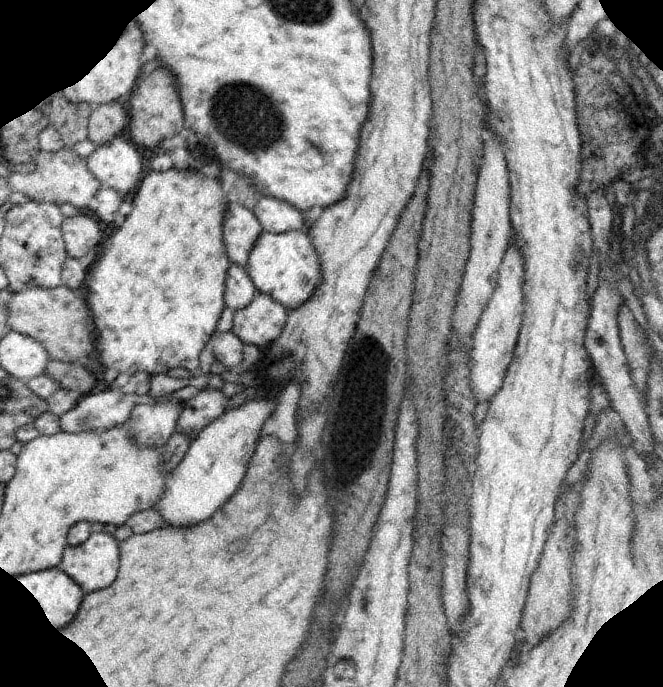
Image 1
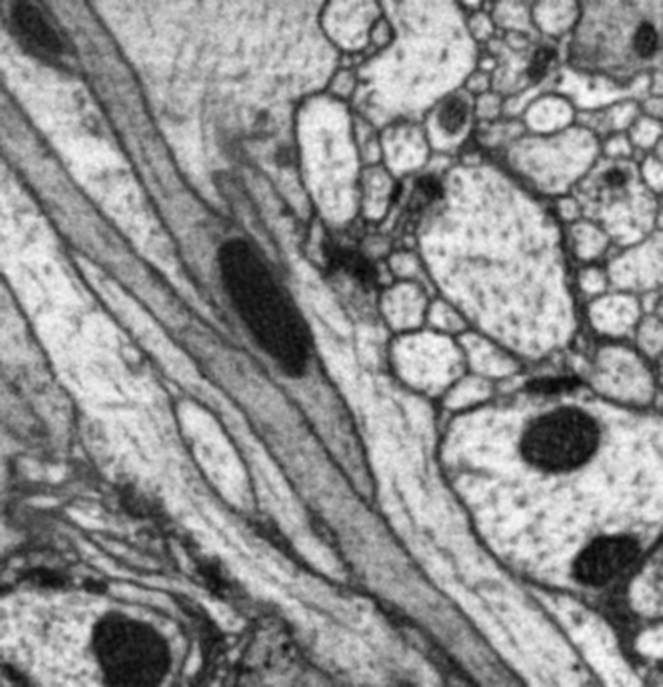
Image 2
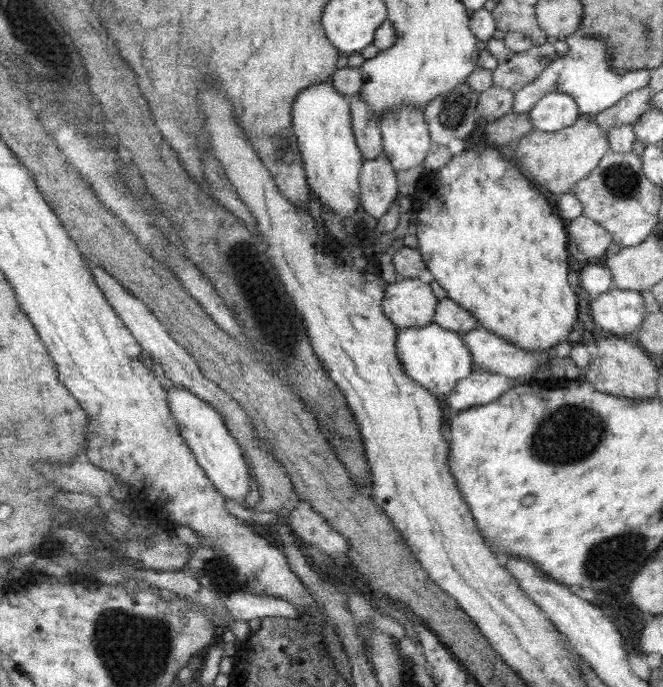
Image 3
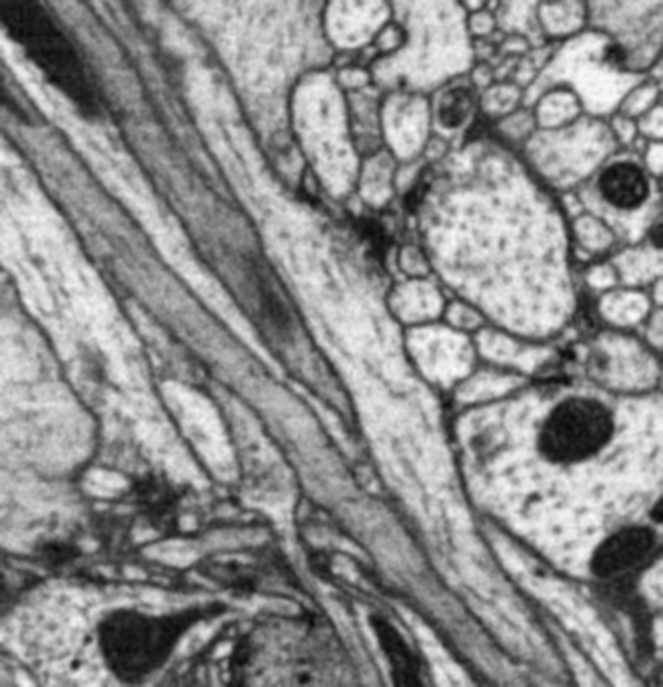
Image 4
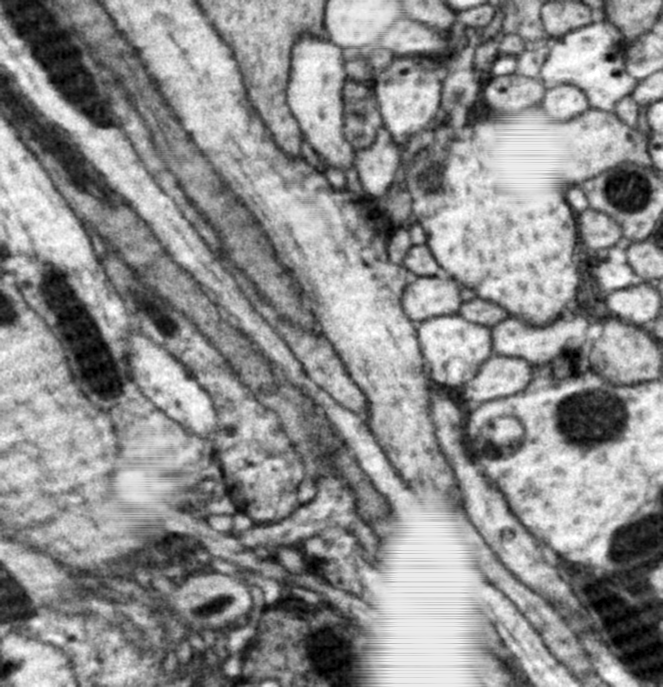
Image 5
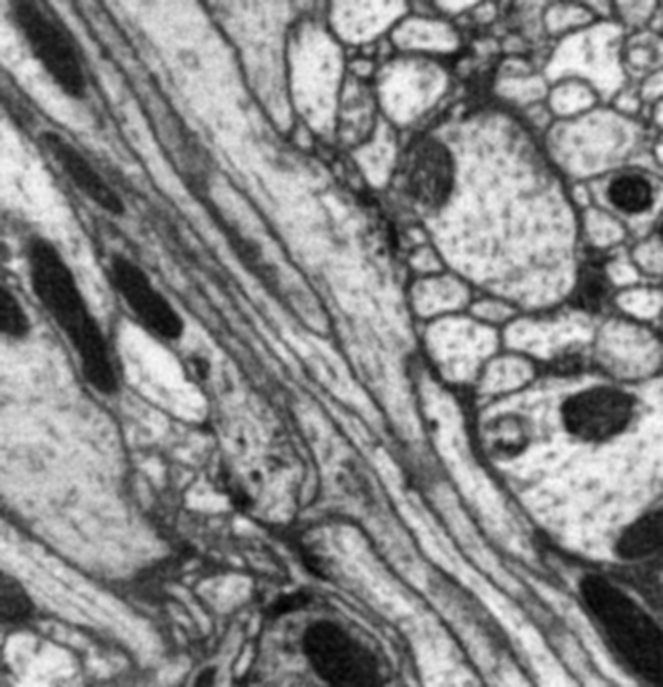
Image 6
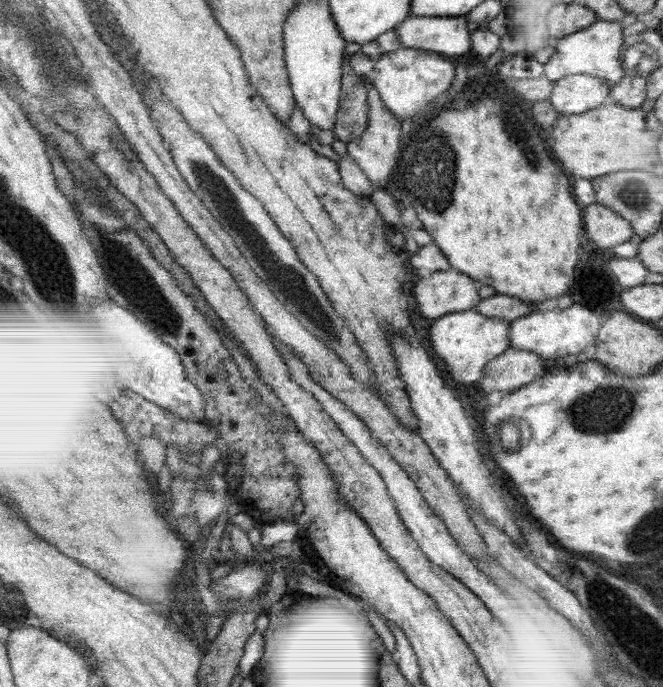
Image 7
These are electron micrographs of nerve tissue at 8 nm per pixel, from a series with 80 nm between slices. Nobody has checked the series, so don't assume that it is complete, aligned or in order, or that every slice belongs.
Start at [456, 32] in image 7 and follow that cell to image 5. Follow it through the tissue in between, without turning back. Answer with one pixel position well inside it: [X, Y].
[408, 38]

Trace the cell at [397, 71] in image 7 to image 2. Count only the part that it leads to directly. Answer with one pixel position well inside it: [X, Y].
[405, 147]

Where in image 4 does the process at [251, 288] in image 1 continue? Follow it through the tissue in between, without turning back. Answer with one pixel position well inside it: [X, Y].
[459, 315]

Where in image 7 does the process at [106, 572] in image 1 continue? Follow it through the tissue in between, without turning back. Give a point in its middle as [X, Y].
[365, 8]

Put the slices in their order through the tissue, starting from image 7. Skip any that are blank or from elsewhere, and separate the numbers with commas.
7, 6, 5, 4, 3, 2, 1

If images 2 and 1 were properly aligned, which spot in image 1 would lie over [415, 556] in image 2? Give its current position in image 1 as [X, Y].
[422, 134]

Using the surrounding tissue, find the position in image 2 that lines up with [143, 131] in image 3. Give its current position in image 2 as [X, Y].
[143, 131]

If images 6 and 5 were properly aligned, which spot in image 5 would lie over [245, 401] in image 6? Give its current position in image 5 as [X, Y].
[245, 401]

